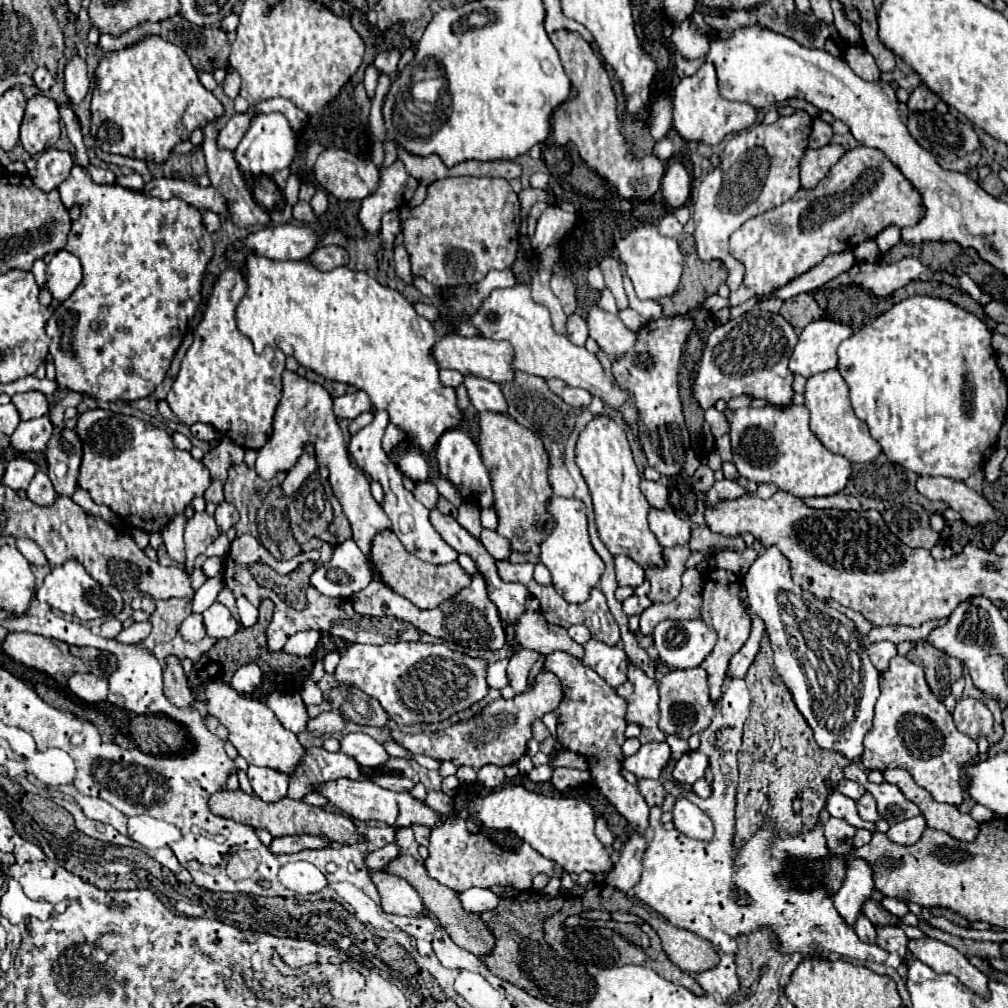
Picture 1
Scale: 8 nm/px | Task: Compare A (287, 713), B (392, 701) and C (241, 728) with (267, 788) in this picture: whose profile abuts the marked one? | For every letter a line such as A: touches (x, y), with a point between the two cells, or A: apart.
A: apart
B: apart
C: touches (270, 767)

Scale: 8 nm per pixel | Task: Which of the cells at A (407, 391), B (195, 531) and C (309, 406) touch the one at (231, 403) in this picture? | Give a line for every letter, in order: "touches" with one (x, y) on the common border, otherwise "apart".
A: touches (244, 334)
B: apart
C: touches (274, 411)

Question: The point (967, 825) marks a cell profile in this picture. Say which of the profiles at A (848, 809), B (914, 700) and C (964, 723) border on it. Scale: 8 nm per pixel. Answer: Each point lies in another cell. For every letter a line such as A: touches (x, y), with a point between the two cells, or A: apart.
A: apart
B: touches (919, 785)
C: apart

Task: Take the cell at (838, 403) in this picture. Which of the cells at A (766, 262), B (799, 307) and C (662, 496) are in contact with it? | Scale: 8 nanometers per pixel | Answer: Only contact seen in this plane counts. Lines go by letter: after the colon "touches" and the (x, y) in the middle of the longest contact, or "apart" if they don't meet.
A: apart
B: apart
C: apart

